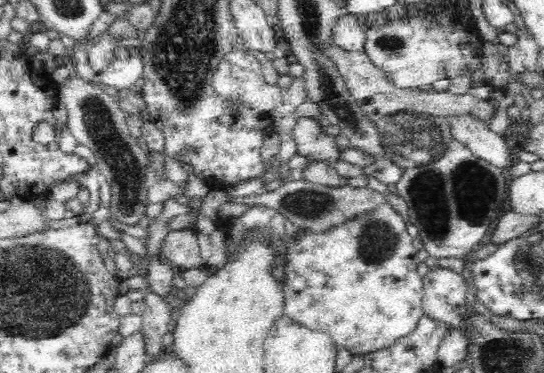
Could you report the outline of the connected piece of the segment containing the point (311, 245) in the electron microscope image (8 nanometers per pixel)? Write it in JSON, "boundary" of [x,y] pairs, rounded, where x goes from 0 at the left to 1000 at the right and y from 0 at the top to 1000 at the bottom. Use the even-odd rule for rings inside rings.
{"boundary":[[[711,539],[689,550],[680,566],[649,576],[631,587],[627,598],[601,611],[550,609],[539,630],[531,630],[518,654],[517,748],[509,748],[511,775],[518,791],[518,839],[524,850],[561,874],[575,887],[597,893],[612,909],[621,936],[638,936],[649,952],[669,952],[688,941],[704,941],[711,930],[724,925],[737,903],[756,893],[768,866],[770,850],[779,842],[774,802],[778,791],[776,743],[767,735],[767,710],[772,700],[763,686],[767,668],[759,660],[759,638],[748,622],[748,598],[741,590],[737,571],[726,566]]]}

